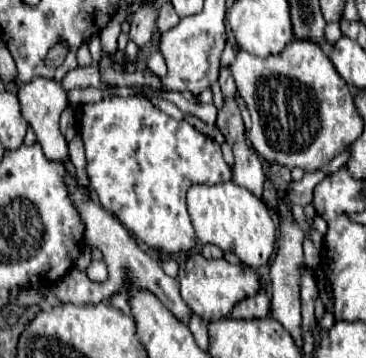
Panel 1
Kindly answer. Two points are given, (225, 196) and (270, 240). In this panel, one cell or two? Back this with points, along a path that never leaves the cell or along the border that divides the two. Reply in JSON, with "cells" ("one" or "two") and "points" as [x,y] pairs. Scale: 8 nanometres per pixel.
{"cells":"one","points":[[250,212]]}

